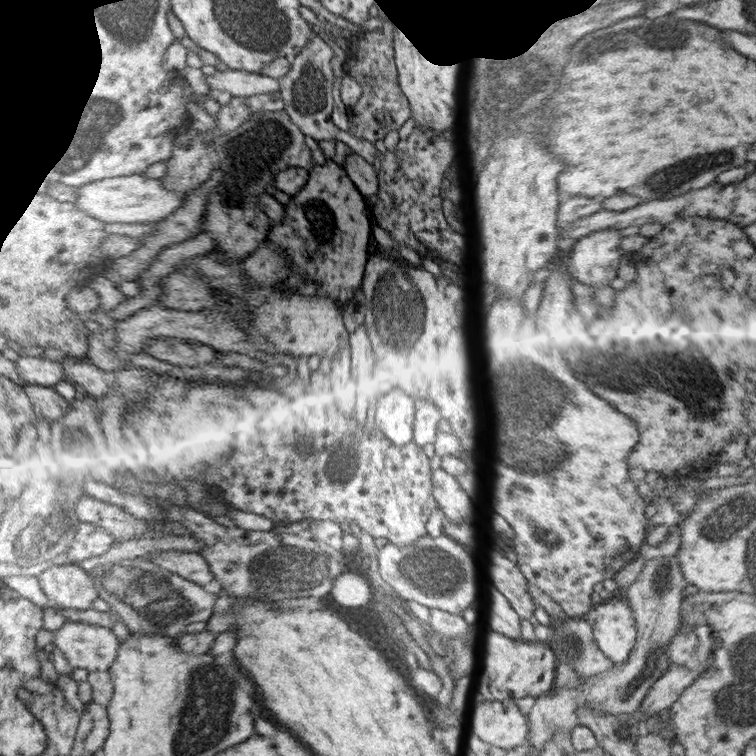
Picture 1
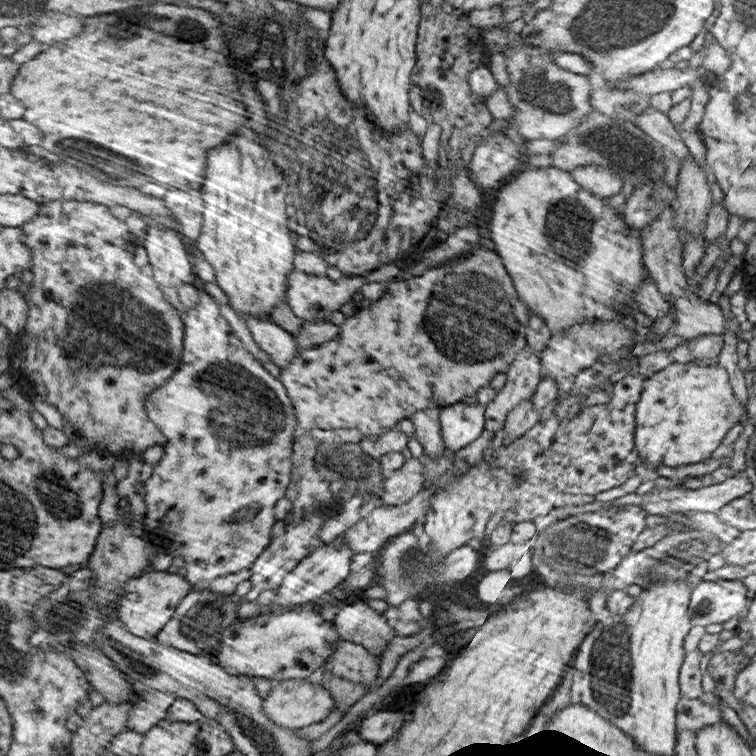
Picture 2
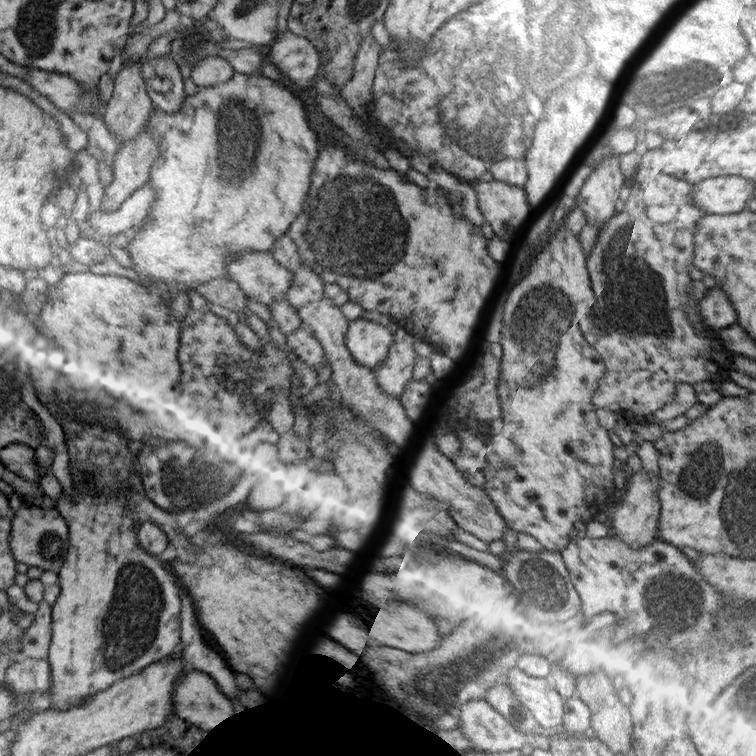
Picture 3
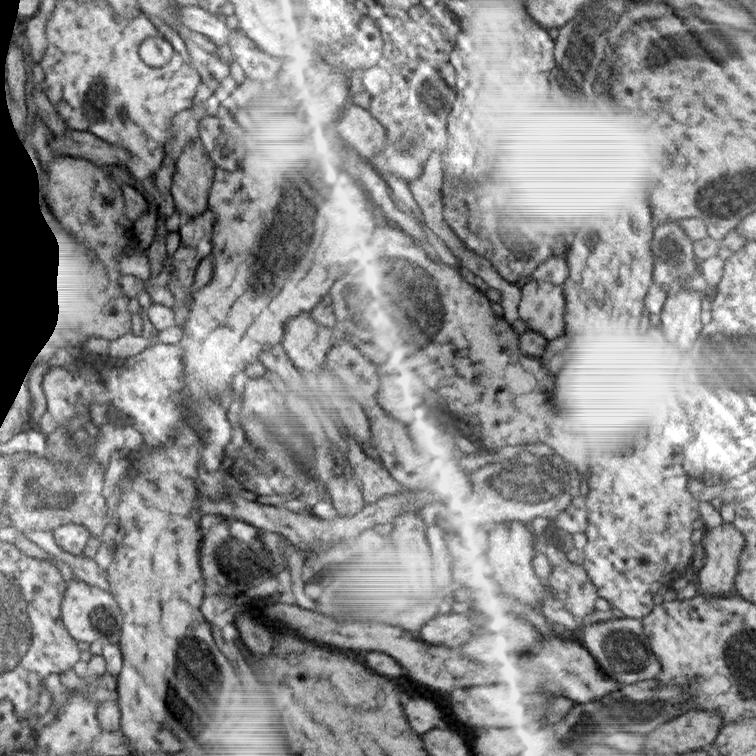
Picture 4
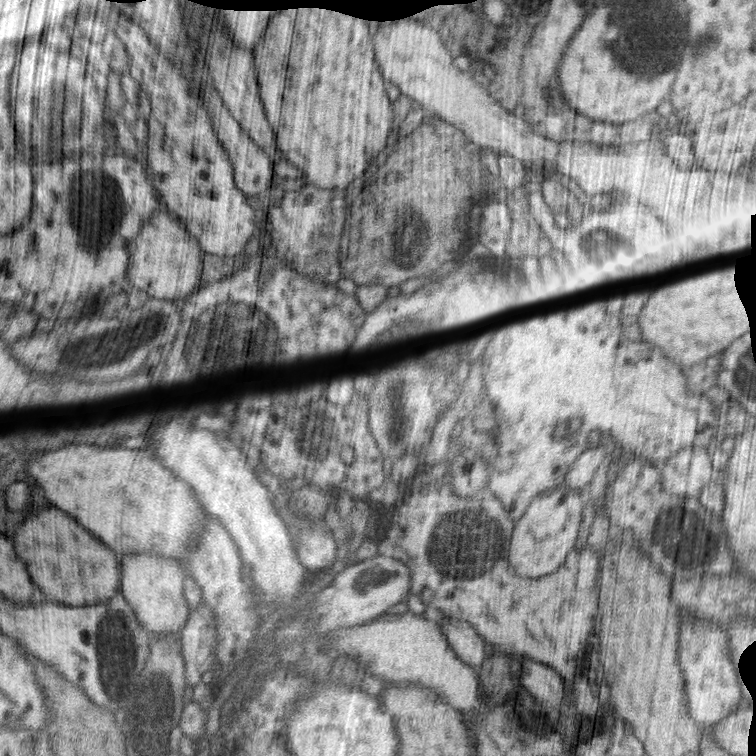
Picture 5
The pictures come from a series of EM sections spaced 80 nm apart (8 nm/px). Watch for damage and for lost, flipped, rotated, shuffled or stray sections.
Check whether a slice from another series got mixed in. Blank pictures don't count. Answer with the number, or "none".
5

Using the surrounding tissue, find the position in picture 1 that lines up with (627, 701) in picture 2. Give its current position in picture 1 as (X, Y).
(181, 747)

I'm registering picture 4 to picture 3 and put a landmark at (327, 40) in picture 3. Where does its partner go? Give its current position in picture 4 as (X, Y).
(395, 128)

